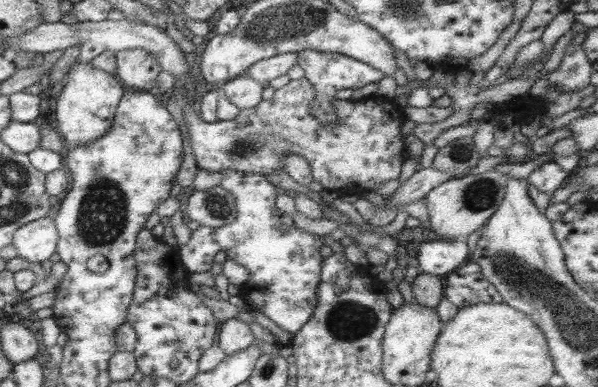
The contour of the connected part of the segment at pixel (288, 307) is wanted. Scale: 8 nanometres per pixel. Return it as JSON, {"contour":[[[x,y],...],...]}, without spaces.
{"contour":[[[225,169],[220,174],[219,186],[234,196],[236,217],[229,224],[217,228],[198,226],[191,231],[187,243],[177,249],[179,260],[189,273],[207,272],[215,254],[224,252],[227,259],[237,262],[250,272],[241,290],[242,300],[247,300],[252,309],[270,318],[281,330],[295,334],[312,318],[313,310],[318,303],[317,284],[321,260],[324,258],[319,255],[319,249],[324,246],[322,235],[318,235],[314,228],[303,230],[295,227],[293,219],[275,207],[276,187],[269,183],[265,176],[237,172],[233,169]]]}

